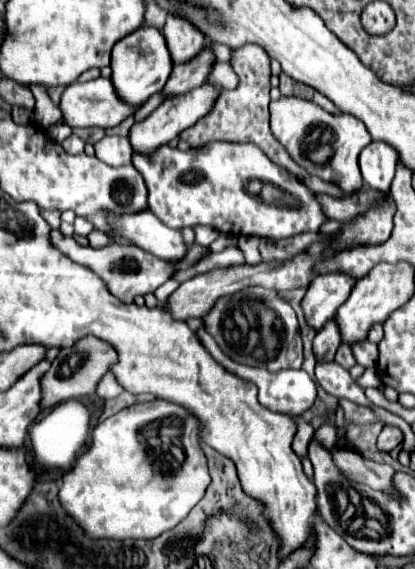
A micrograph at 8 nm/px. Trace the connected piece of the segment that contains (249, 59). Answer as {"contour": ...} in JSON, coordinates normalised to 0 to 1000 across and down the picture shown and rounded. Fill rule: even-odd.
{"contour":[[[583,79],[583,83],[559,90],[554,114],[578,139],[573,153],[559,160],[525,156],[525,170],[516,174],[506,199],[496,199],[496,206],[487,206],[487,213],[467,216],[458,227],[439,230],[434,241],[443,248],[453,248],[463,258],[487,258],[506,248],[569,248],[569,251],[602,248],[602,251],[617,251],[660,286],[689,293],[723,318],[733,318],[757,339],[786,339],[795,346],[848,343],[848,339],[824,339],[824,332],[814,332],[814,325],[795,325],[790,318],[776,318],[771,311],[747,311],[747,304],[737,304],[737,297],[728,297],[699,276],[699,269],[689,269],[689,262],[675,255],[675,248],[655,237],[651,216],[646,216],[646,181],[653,178],[651,100],[646,100],[646,93],[627,79]]]}

